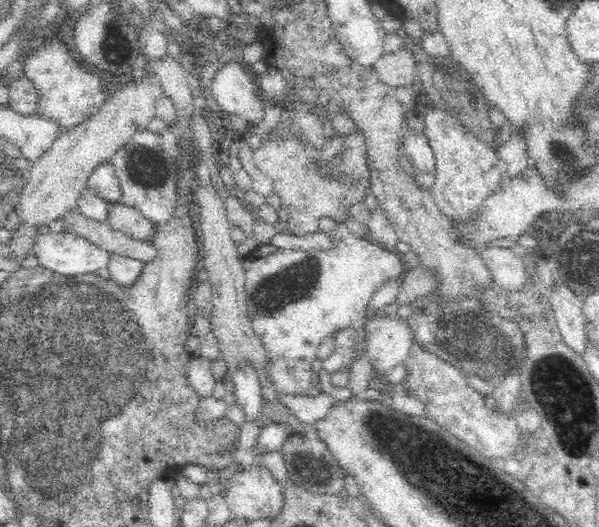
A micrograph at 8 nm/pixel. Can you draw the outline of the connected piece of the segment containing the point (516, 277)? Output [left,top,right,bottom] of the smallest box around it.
[478,247,524,290]

